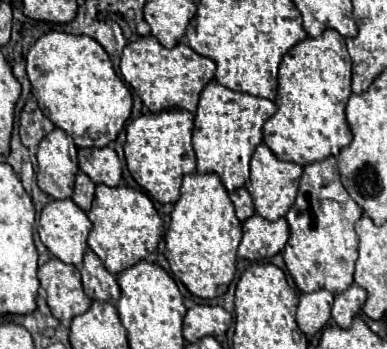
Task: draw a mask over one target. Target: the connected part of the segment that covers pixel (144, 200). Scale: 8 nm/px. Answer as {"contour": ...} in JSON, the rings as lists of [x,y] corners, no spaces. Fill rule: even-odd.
{"contour":[[[98,184],[88,218],[92,222],[88,246],[104,262],[110,274],[120,274],[140,260],[146,260],[152,252],[156,252],[162,238],[162,220],[152,200],[142,190],[134,190],[128,186],[110,188],[106,184]]]}

